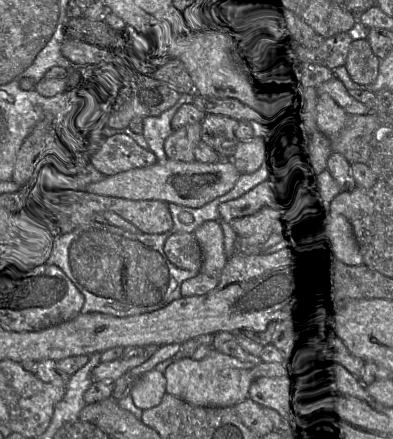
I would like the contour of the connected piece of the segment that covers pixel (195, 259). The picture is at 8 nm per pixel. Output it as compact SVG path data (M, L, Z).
M178 232L170 235L165 241L164 251L177 267L201 271L203 253L194 233Z

